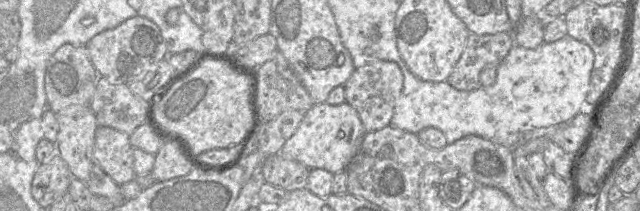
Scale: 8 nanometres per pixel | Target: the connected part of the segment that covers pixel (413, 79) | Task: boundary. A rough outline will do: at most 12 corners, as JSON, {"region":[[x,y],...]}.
{"region":[[569,35],[515,44],[473,91],[404,85],[390,124],[514,148],[569,122],[592,49]]}

